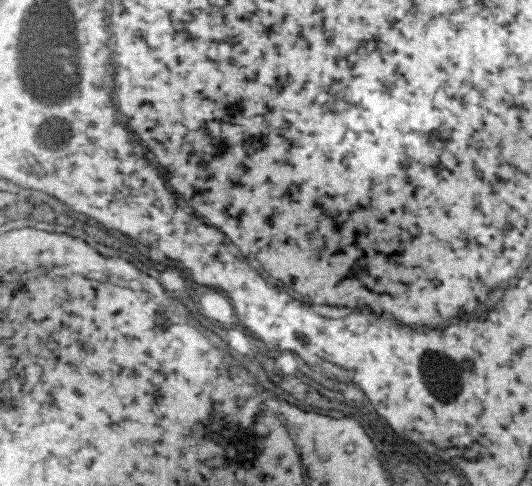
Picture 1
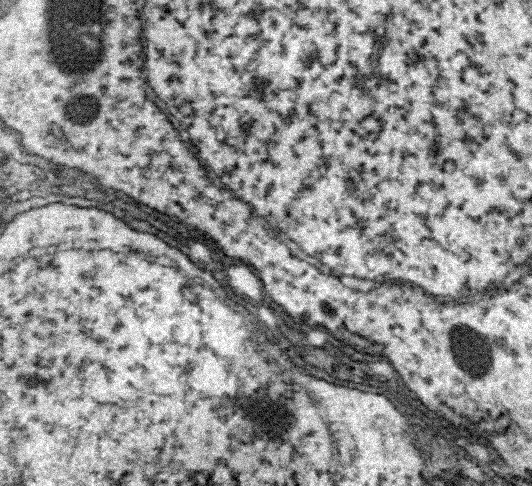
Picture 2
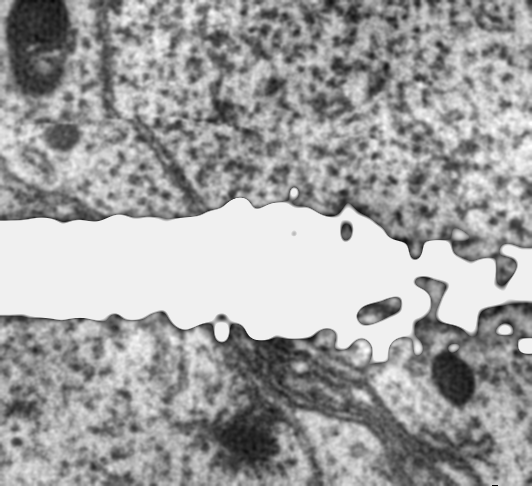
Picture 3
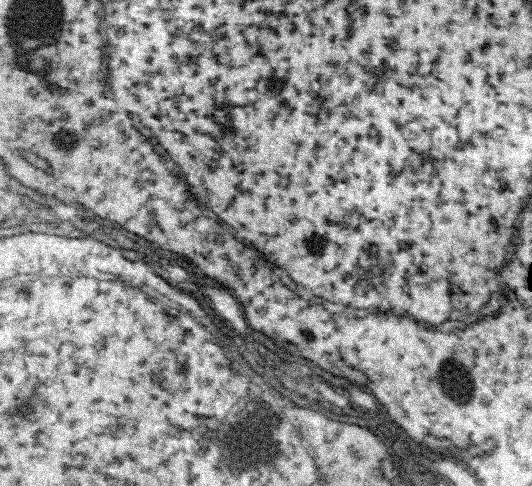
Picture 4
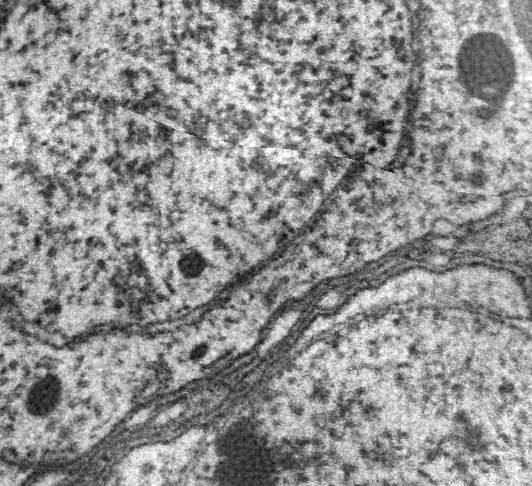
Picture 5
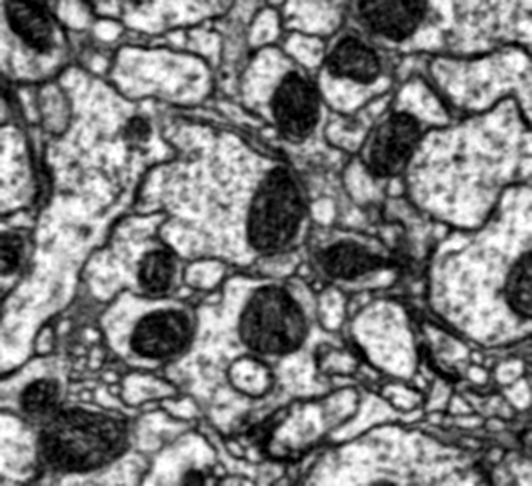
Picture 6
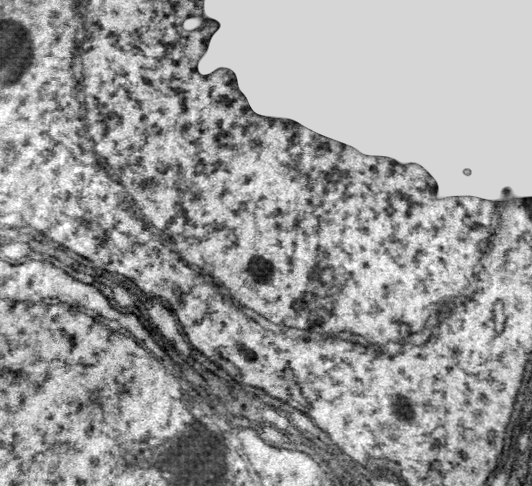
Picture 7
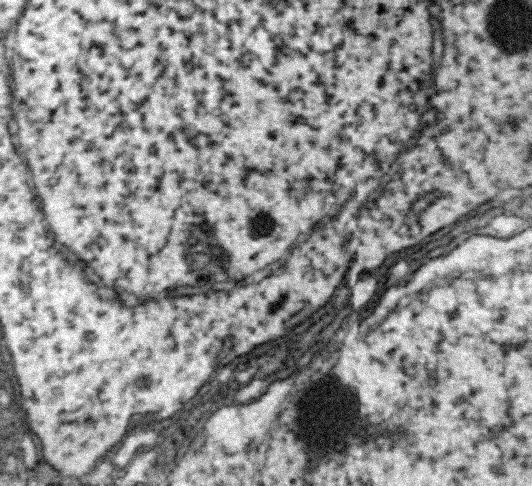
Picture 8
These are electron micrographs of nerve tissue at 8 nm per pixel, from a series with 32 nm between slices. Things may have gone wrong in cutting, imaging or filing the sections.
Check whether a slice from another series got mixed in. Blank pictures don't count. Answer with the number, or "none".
6

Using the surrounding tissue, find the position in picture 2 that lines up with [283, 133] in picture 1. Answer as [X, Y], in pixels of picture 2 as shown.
[311, 108]

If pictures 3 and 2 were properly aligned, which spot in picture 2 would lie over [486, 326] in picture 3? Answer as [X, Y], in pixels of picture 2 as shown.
[505, 299]

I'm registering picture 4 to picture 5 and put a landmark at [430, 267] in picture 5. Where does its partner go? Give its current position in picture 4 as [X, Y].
[77, 236]

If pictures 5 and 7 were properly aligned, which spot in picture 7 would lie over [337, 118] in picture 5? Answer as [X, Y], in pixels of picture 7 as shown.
[152, 111]

